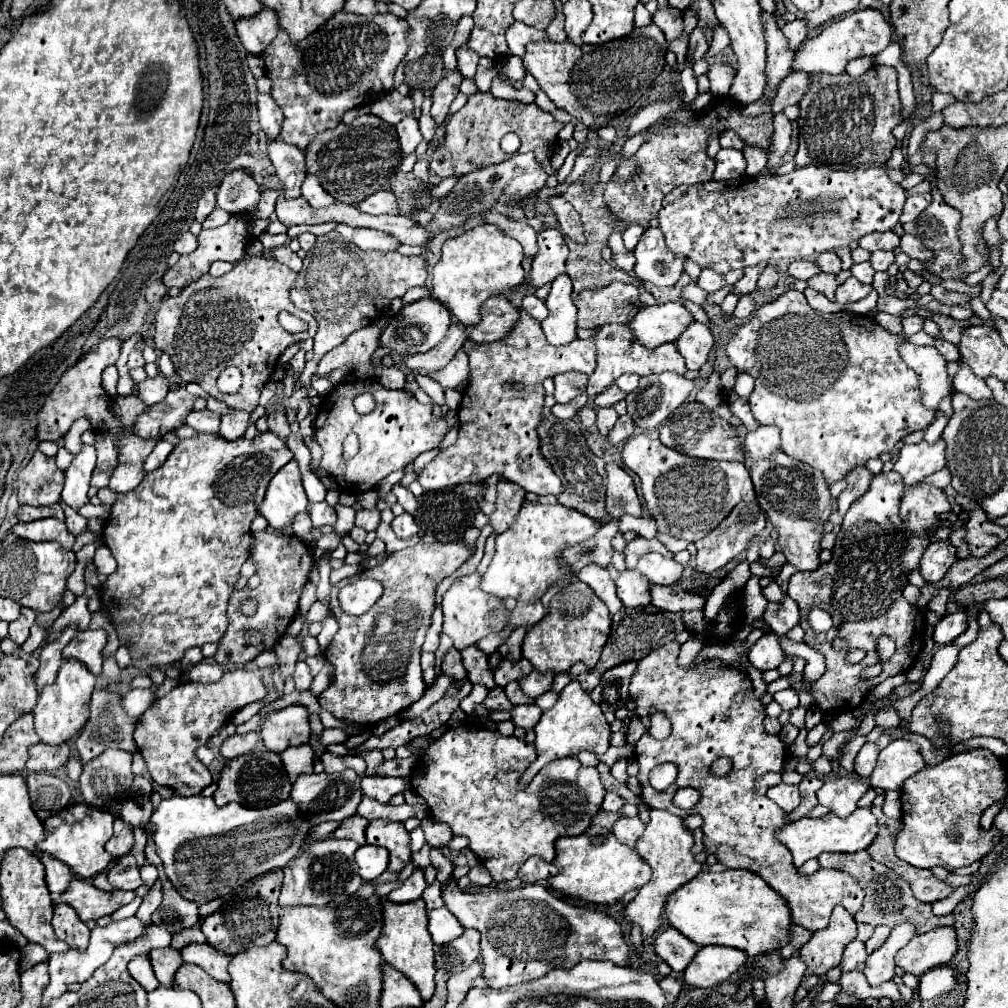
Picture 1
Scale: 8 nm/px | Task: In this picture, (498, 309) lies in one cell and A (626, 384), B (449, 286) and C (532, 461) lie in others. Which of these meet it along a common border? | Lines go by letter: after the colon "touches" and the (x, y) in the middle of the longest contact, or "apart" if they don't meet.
A: apart
B: touches (480, 307)
C: touches (496, 339)

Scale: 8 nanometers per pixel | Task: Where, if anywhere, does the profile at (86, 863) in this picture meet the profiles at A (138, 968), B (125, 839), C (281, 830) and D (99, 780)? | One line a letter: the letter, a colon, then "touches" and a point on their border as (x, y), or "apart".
A: apart
B: touches (109, 838)
C: apart
D: touches (95, 806)

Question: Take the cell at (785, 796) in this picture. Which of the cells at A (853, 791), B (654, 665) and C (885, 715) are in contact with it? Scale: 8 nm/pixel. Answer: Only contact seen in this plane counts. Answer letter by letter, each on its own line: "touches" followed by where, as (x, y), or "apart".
A: apart
B: touches (776, 803)
C: apart

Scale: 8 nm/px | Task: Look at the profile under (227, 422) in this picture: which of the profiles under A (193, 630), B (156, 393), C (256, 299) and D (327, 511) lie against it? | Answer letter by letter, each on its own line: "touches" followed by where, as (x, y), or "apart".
A: touches (229, 439)
B: apart
C: touches (240, 409)
D: apart

